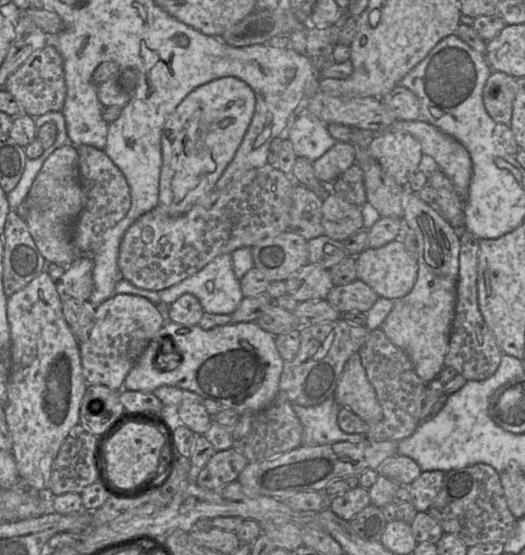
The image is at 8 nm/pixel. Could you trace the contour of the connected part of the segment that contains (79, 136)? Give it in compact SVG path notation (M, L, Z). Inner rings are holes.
M89 80L89 89L67 98L67 114L64 115L69 142L104 150L109 124L103 119L104 107L98 99L98 86Z

